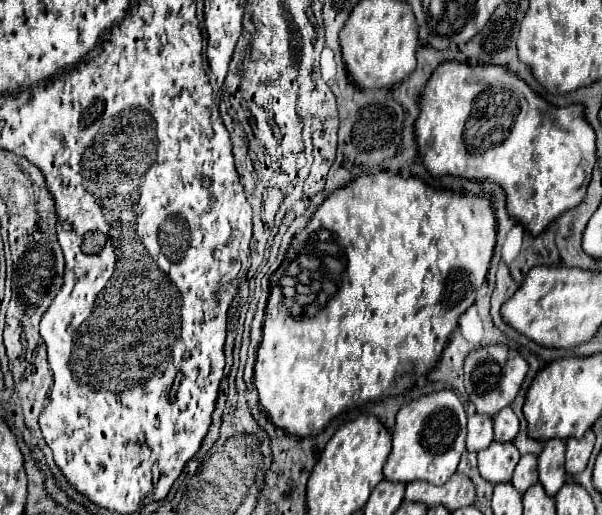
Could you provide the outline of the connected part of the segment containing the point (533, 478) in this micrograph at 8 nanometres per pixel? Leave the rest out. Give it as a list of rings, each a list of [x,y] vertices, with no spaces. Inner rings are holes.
[[[528,453],[522,455],[520,463],[516,465],[514,477],[512,477],[512,485],[516,487],[516,491],[524,493],[528,487],[532,487],[534,483],[538,483],[538,469],[536,469],[536,455]]]

